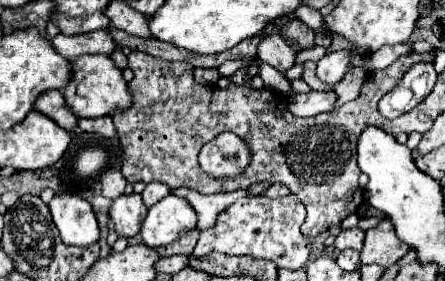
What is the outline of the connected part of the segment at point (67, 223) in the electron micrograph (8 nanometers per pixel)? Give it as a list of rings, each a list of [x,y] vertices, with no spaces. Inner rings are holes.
[[[73,193],[55,195],[49,203],[49,211],[55,227],[65,245],[93,245],[99,241],[99,225],[91,205]]]

